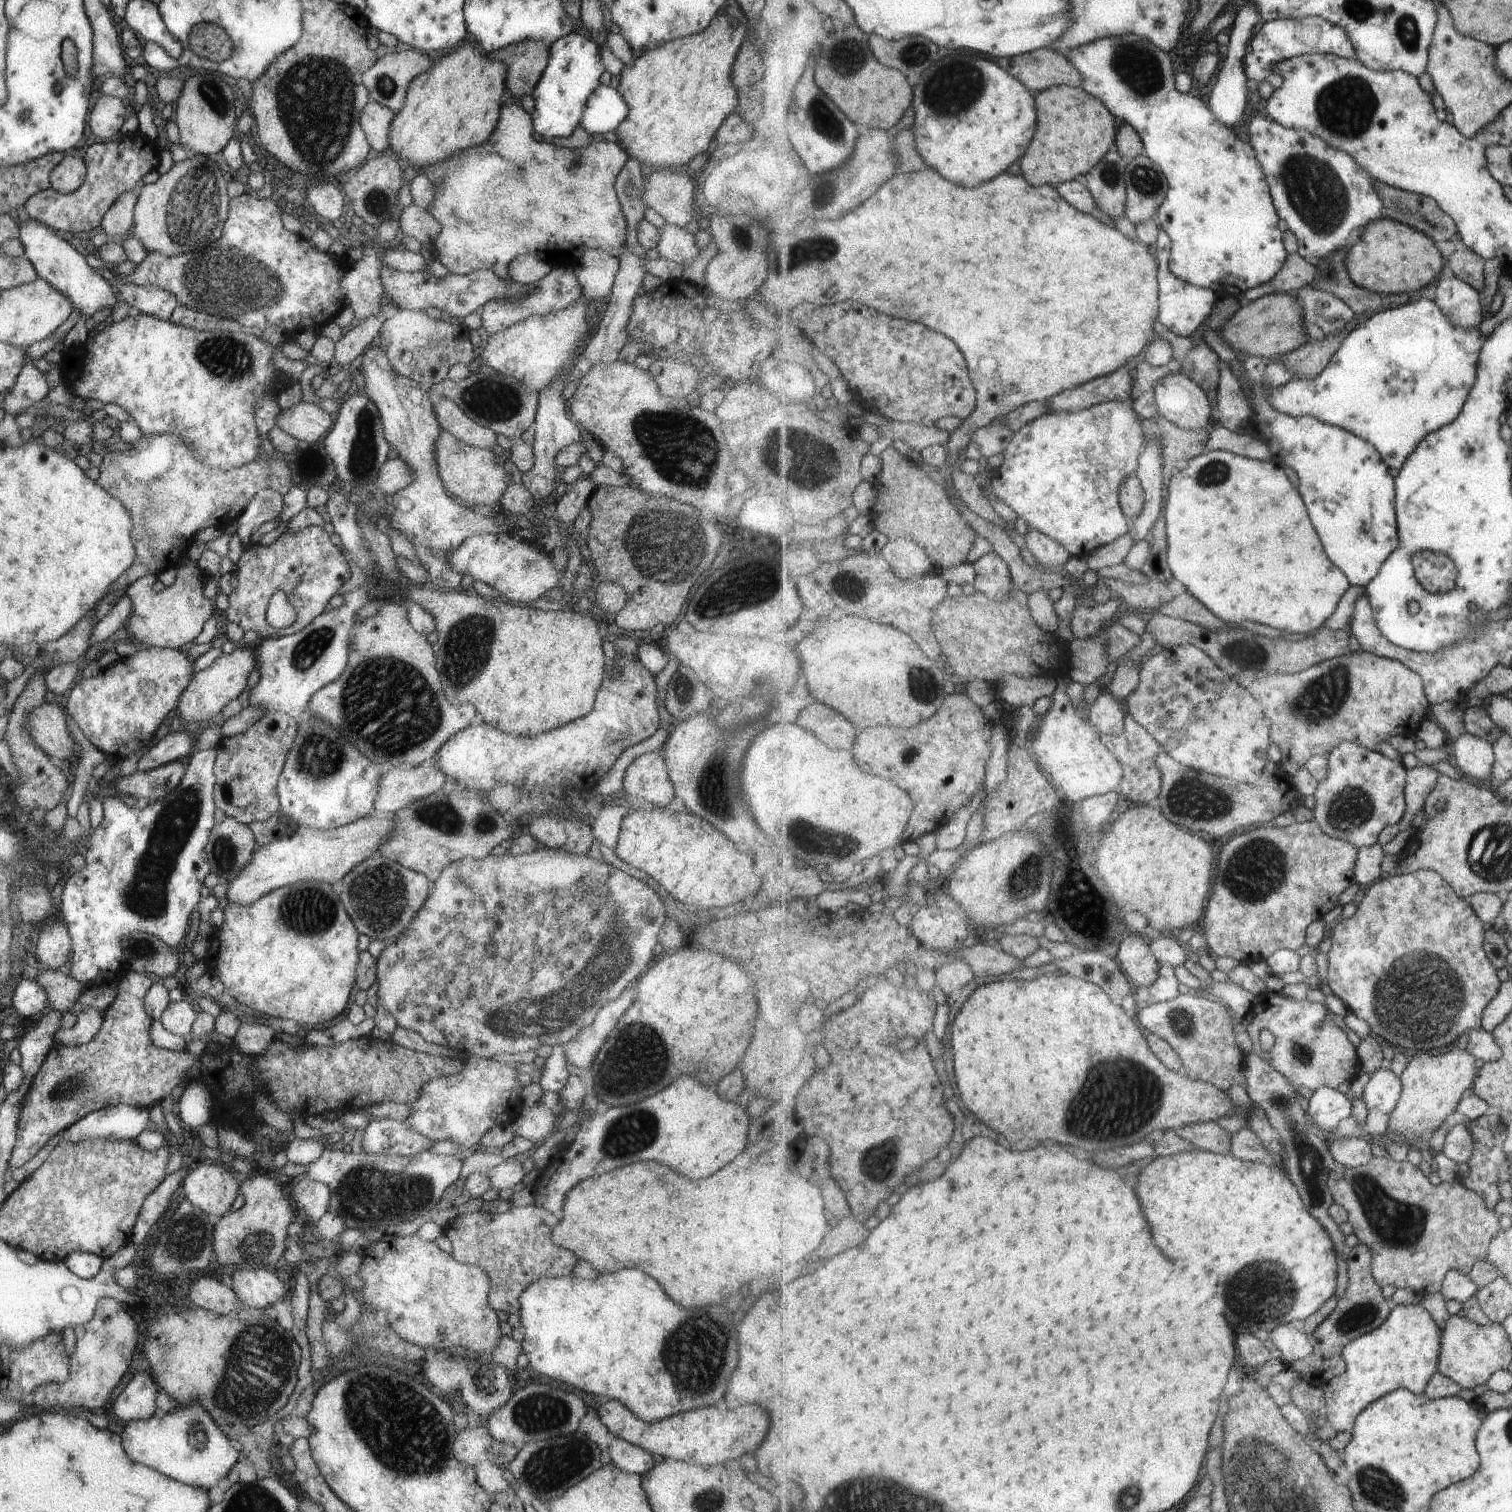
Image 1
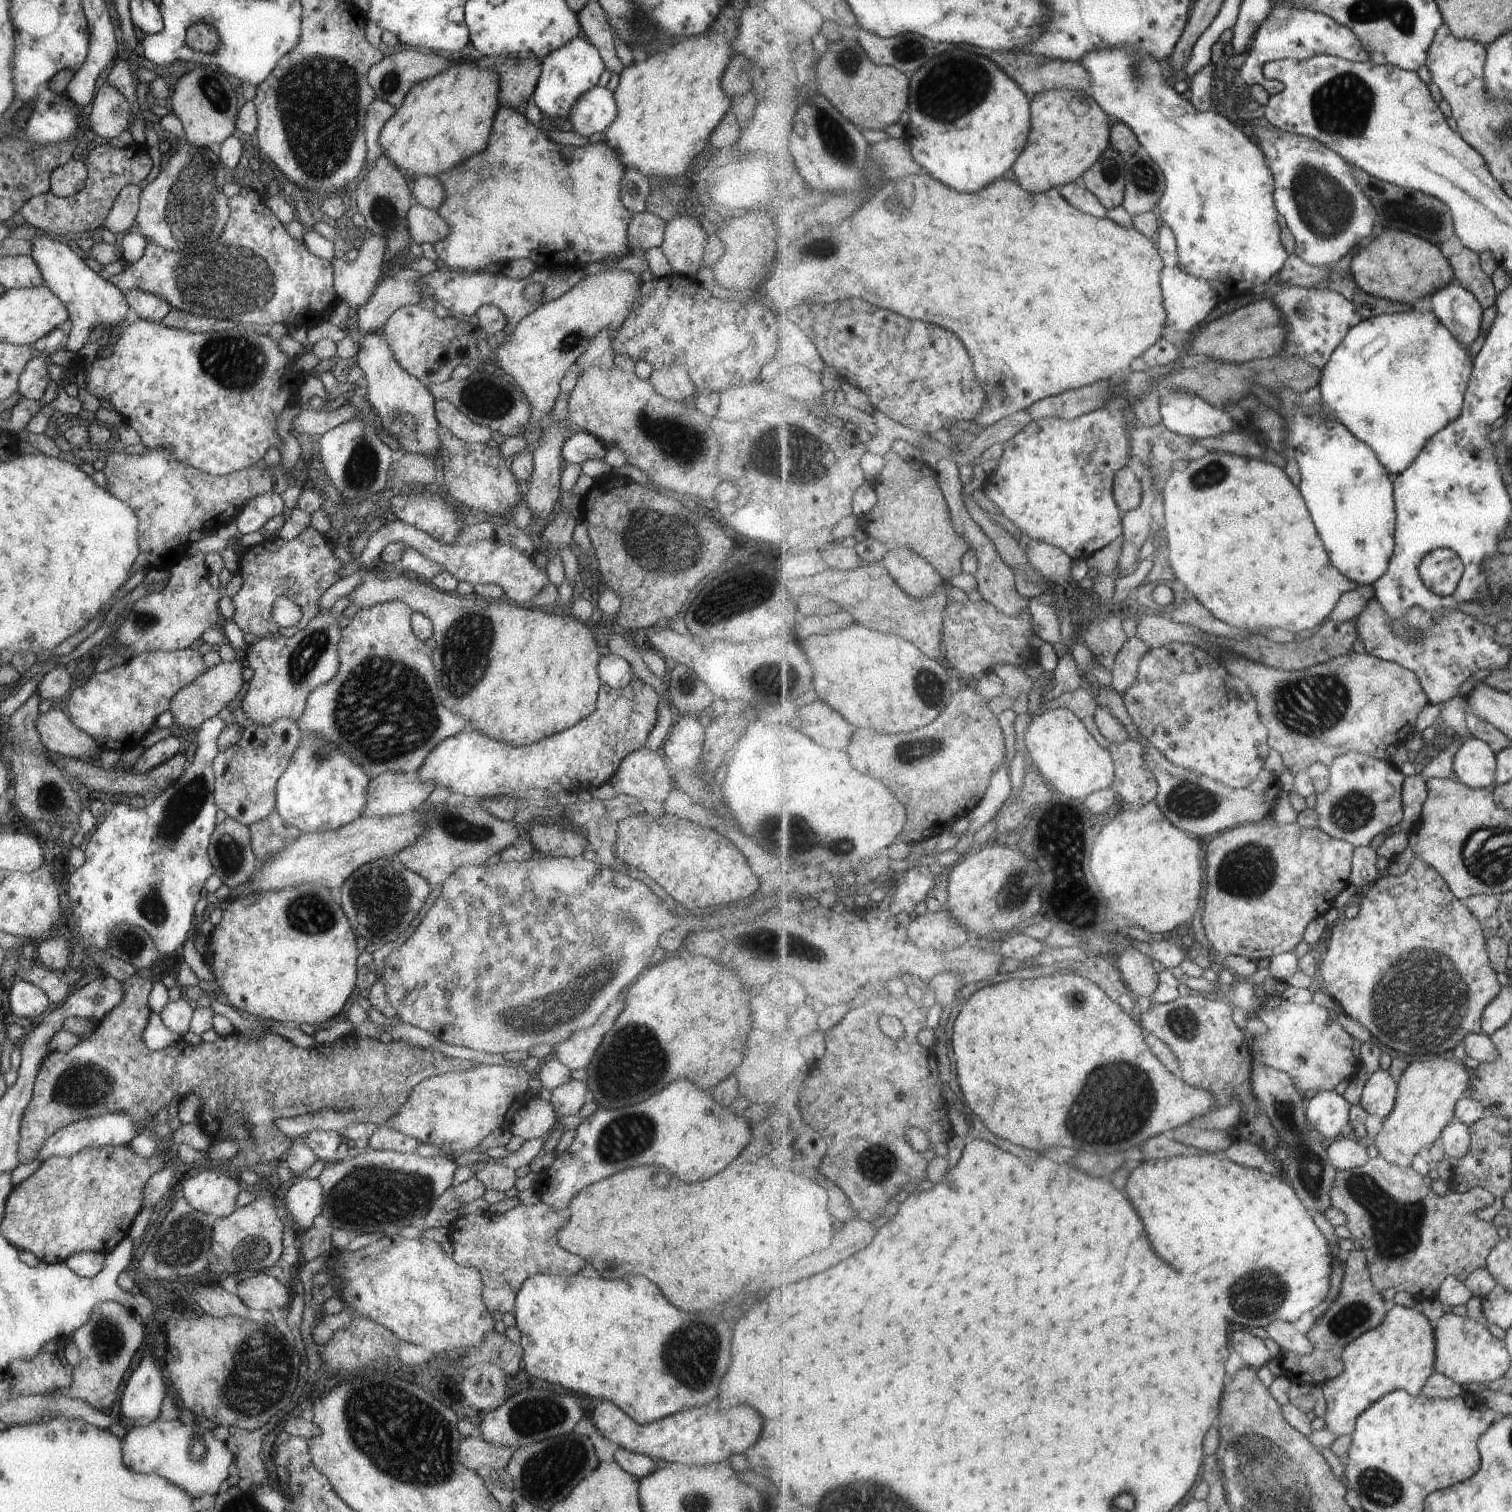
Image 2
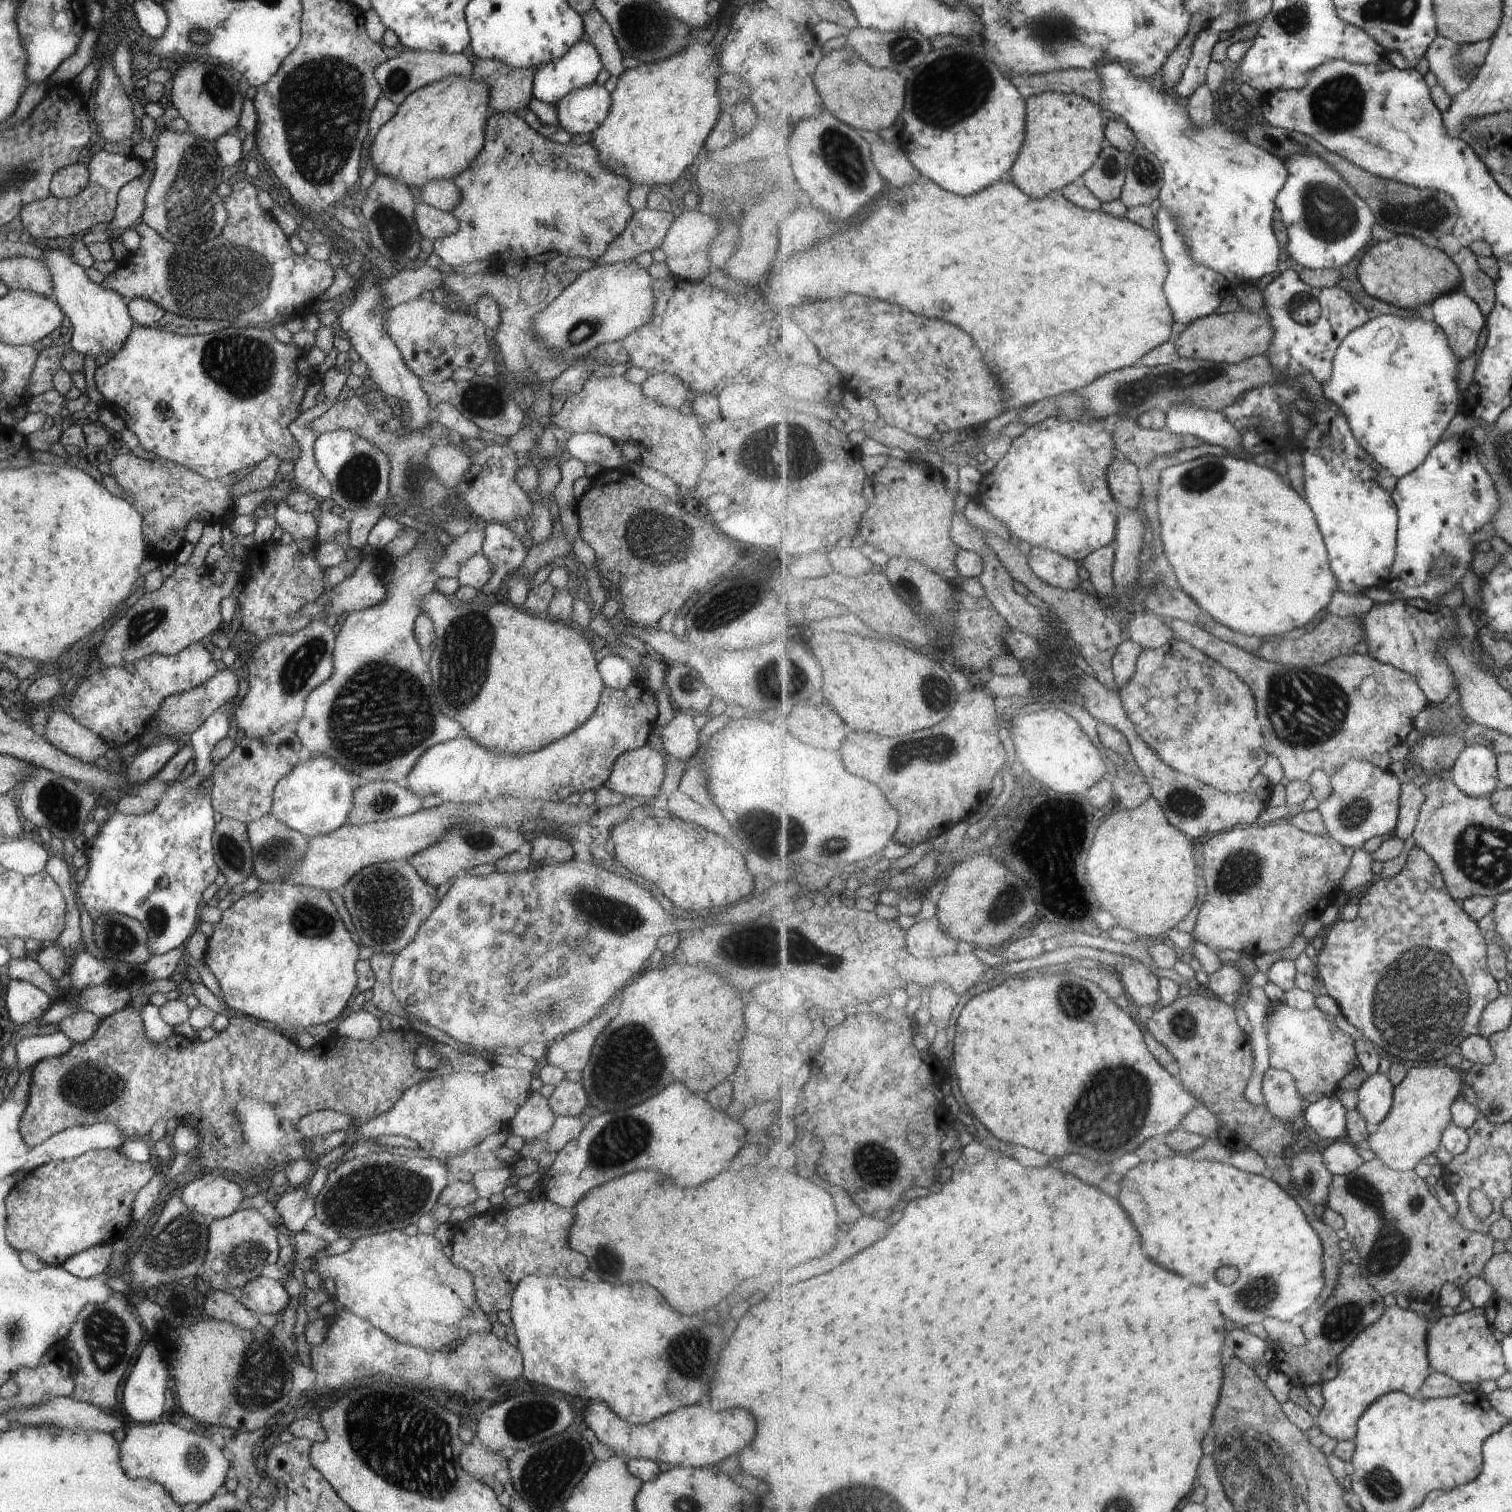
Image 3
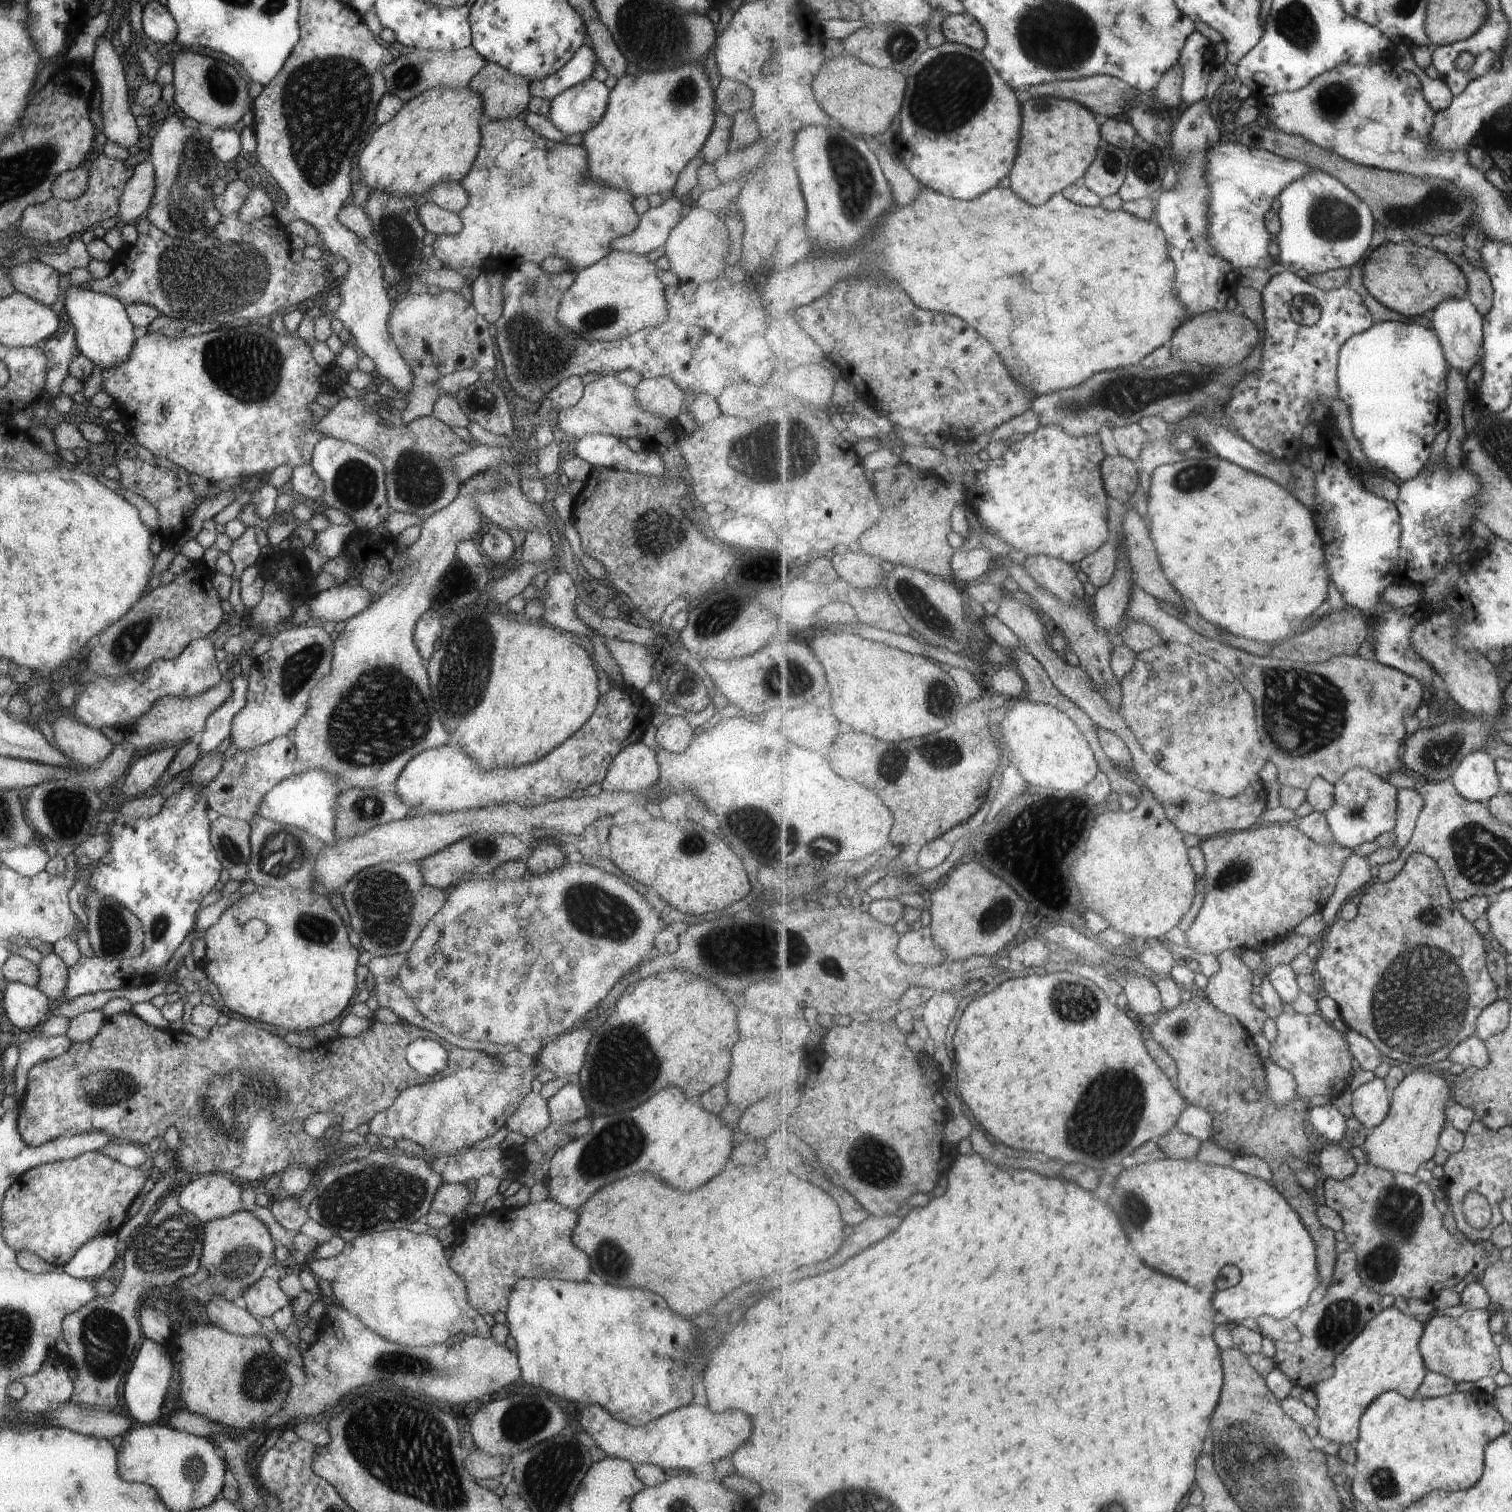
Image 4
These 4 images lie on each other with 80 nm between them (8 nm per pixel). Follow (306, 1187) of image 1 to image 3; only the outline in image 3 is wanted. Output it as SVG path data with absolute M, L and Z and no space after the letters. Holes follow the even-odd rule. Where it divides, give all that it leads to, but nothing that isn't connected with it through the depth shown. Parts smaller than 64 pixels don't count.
M305 1187L289 1189L275 1204L277 1218L282 1220L286 1232L303 1231L305 1222L314 1216L314 1197L307 1196L306 1190Z

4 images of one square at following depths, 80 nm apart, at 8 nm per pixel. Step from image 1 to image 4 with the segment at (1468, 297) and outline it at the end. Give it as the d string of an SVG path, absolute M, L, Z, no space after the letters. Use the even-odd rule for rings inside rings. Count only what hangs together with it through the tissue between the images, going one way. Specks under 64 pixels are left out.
M1468 298L1449 299L1433 311L1432 325L1438 334L1448 364L1464 375L1469 374L1477 364L1484 362L1484 316Z

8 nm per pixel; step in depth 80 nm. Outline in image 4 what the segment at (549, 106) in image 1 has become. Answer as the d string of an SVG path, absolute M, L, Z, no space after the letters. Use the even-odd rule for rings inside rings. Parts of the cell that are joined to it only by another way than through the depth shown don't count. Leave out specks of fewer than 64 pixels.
M582 44L573 53L573 56L570 56L570 59L553 74L541 80L531 81L529 83L530 95L550 101L567 87L581 82L585 77L591 77L591 71L596 63L597 58L592 48Z

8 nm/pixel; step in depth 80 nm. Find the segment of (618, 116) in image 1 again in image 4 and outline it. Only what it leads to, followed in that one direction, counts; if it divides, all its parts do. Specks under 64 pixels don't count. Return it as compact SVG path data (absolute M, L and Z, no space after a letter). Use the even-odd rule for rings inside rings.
M585 77L557 93L546 114L563 135L583 134L593 128L605 112L610 90L602 82Z

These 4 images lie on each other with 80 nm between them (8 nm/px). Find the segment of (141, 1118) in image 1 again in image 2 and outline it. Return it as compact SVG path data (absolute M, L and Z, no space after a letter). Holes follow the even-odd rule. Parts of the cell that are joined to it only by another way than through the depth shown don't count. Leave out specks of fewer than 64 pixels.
M109 1113L95 1118L81 1119L73 1121L67 1126L58 1128L53 1134L39 1147L37 1154L33 1159L43 1162L52 1156L68 1157L79 1152L85 1147L117 1146L126 1145L136 1134L137 1130L143 1130L137 1127L134 1121L125 1113Z

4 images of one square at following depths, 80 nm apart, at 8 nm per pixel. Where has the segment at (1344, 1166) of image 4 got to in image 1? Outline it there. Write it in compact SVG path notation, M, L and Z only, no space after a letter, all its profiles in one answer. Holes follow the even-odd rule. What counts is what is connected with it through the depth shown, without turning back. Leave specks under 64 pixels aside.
M1345 1137L1337 1139L1330 1146L1332 1157L1346 1167L1360 1167L1369 1164L1375 1157L1371 1150L1371 1140L1367 1138Z

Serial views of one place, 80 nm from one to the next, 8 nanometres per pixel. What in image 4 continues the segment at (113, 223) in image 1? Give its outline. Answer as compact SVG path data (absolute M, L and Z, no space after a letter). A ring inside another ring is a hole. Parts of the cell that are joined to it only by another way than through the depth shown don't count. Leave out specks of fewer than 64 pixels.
M148 158L146 161L137 163L135 166L133 166L132 175L124 184L124 189L121 193L120 201L118 202L118 212L116 214L117 221L134 223L145 214L154 193L154 178L154 168Z

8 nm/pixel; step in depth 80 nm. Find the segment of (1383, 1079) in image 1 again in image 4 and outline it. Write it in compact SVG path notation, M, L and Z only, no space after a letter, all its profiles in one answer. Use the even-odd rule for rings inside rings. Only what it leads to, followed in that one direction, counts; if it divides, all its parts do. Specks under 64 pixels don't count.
M1375 1077L1352 1093L1352 1112L1371 1131L1384 1123L1392 1106L1392 1093L1383 1079Z

